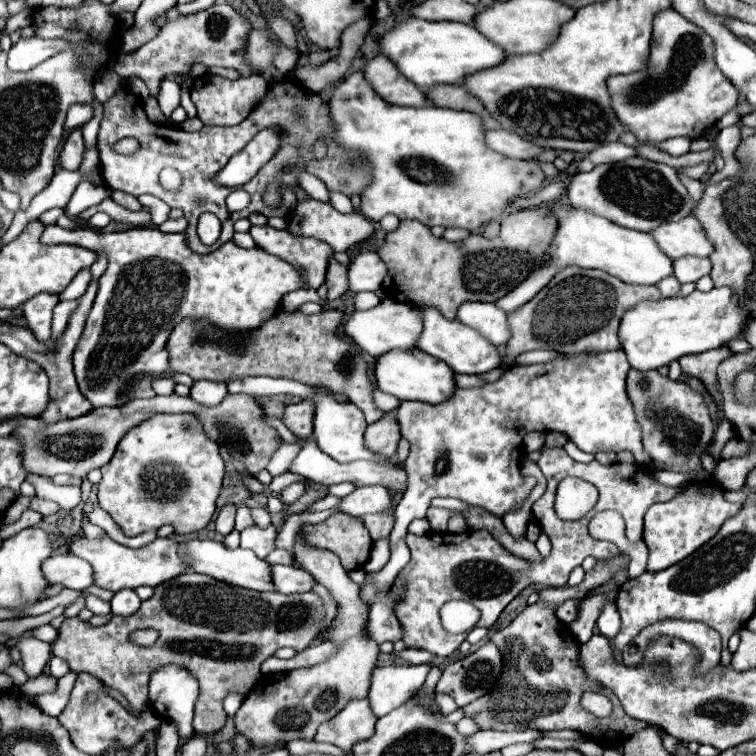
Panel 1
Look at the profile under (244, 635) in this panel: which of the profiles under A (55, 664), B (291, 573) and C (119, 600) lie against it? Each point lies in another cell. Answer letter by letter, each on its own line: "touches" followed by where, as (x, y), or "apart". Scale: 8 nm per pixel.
A: touches (63, 659)
B: touches (293, 593)
C: touches (128, 615)

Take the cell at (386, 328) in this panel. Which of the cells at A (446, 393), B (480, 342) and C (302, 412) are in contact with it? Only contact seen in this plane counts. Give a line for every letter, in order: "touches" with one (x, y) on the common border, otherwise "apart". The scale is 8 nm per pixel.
A: touches (396, 349)
B: touches (422, 324)
C: apart

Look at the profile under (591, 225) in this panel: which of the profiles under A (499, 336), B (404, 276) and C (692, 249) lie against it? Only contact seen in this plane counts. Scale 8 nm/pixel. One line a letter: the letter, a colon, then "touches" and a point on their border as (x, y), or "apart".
A: touches (500, 308)
B: touches (546, 255)
C: touches (660, 247)

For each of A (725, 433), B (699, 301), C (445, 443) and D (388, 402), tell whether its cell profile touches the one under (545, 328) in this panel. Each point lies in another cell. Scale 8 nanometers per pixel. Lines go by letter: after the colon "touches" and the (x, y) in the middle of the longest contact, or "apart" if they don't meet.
A: apart
B: touches (627, 312)
C: touches (591, 352)
D: apart

